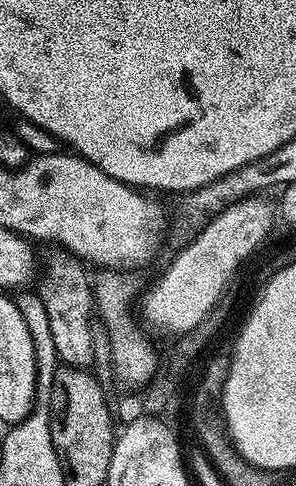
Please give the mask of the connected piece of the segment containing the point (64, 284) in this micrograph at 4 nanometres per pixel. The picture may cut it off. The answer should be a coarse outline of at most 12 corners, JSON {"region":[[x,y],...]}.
{"region":[[54,250],[36,291],[66,366],[94,360],[87,265]]}

